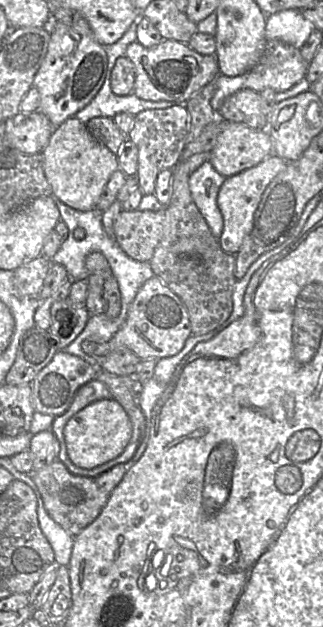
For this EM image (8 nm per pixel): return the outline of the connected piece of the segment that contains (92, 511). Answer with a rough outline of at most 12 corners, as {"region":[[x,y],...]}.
{"region":[[58,459],[32,476],[48,514],[73,537],[109,494]]}

